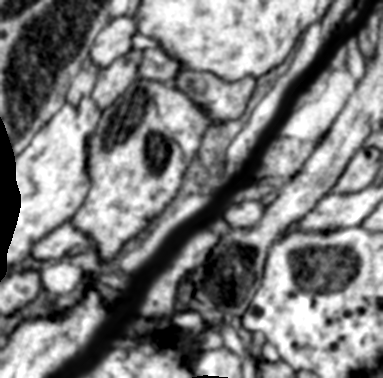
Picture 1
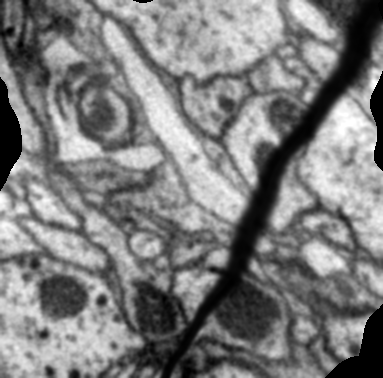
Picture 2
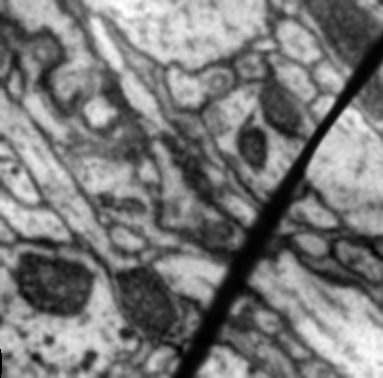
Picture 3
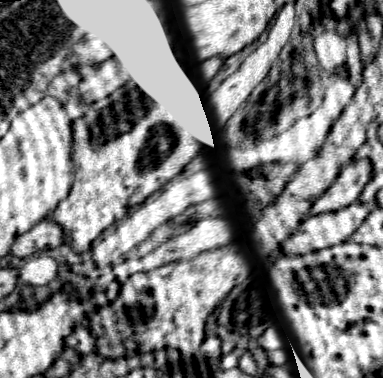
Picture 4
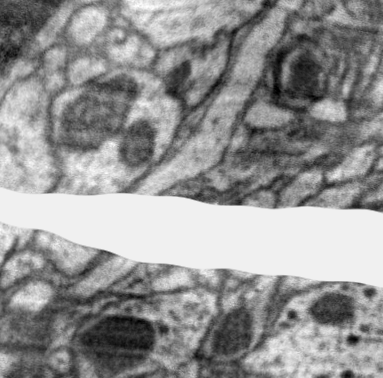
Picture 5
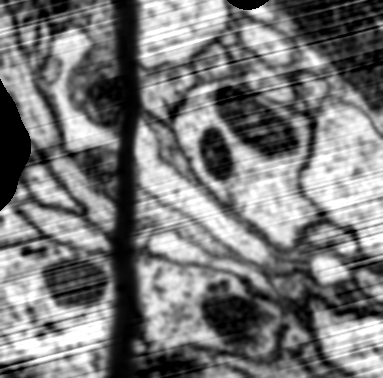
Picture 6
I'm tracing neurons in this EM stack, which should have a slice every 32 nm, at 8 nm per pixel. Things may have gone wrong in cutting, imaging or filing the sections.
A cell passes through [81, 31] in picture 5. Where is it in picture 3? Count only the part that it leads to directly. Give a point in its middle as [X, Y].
[297, 42]

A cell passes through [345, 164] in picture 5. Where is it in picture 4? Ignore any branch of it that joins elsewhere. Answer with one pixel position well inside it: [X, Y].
[353, 177]

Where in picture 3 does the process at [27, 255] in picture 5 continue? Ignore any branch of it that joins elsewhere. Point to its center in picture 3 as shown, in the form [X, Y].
[307, 209]

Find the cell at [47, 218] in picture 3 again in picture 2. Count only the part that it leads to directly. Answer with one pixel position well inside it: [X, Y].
[72, 247]

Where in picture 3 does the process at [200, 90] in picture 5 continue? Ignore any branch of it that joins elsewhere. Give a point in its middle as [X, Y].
[191, 90]

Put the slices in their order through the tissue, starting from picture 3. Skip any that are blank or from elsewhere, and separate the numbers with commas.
3, 1, 4, 6, 2, 5

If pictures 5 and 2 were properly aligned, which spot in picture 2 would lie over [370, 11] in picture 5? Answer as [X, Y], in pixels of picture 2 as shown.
[31, 41]

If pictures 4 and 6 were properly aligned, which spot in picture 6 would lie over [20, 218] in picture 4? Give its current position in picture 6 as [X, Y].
[348, 214]

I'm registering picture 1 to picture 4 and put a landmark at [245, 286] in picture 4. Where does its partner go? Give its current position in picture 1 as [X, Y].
[205, 269]

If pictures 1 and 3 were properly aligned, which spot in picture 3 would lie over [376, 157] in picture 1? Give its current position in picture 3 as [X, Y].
[6, 172]

